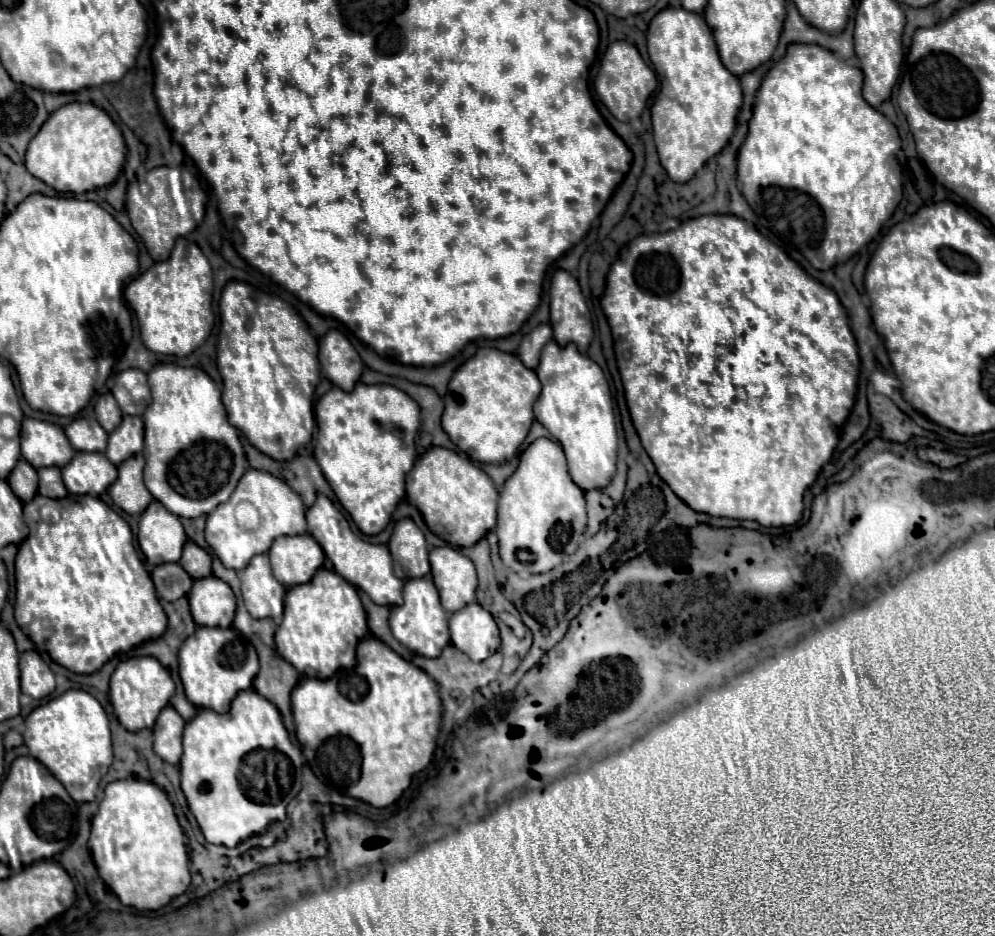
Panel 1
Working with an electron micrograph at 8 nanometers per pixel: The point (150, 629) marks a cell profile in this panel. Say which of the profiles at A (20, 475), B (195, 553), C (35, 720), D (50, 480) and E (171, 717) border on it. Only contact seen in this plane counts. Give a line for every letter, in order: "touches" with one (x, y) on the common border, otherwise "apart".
A: touches (31, 500)
B: touches (186, 571)
C: apart
D: touches (50, 497)
E: apart

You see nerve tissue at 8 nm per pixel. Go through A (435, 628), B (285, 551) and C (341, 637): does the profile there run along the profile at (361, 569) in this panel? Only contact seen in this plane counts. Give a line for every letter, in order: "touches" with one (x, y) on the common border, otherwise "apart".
A: touches (402, 596)
B: touches (319, 545)
C: touches (345, 579)

